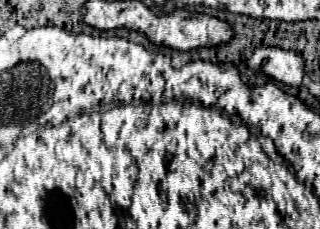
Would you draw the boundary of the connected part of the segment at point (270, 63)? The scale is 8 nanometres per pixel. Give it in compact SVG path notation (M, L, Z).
M254 48L246 64L252 70L258 70L268 78L288 86L300 86L304 74L302 58L296 52L282 48Z

